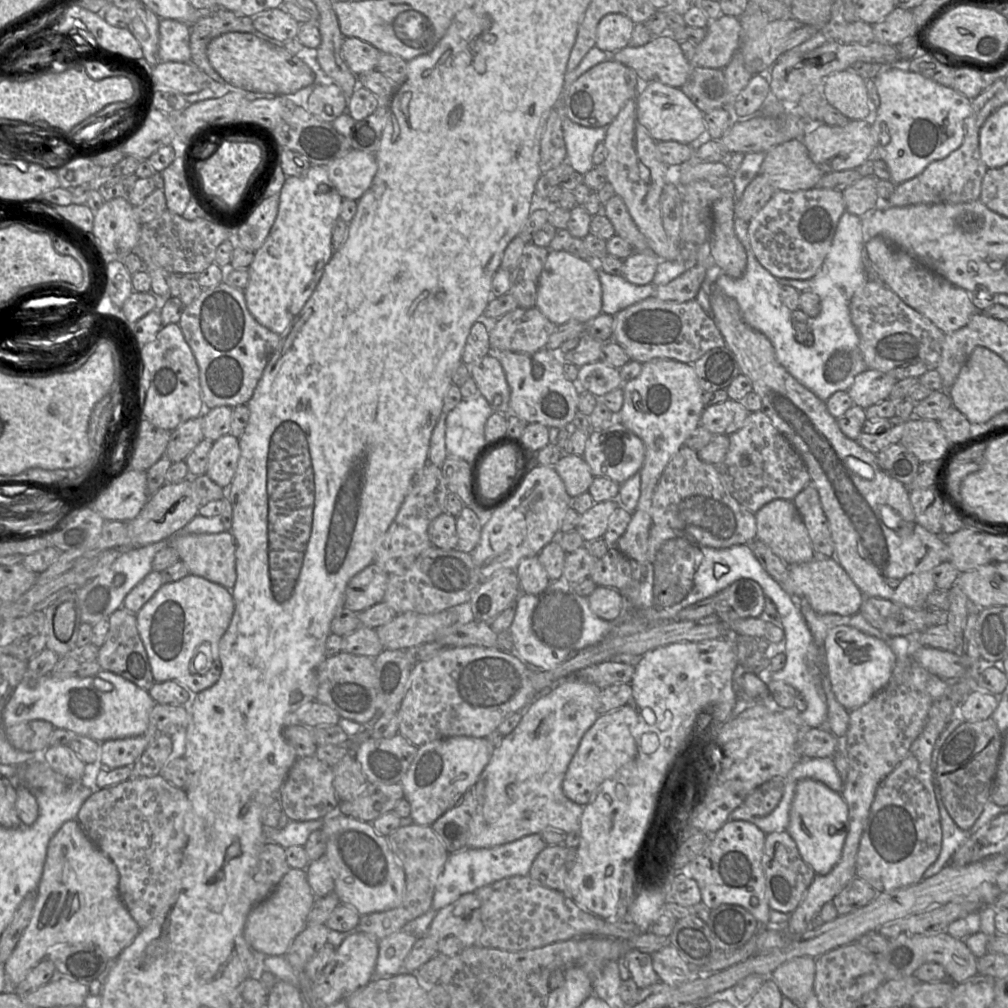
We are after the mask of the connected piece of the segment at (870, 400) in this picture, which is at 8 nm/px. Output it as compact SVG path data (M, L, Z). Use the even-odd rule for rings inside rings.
M866 369L859 373L847 390L854 405L866 409L889 398L895 385L894 377L874 369Z

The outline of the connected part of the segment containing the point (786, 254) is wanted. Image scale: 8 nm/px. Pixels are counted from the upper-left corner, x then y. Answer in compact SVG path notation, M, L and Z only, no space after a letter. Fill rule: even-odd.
M821 187L776 190L748 222L751 248L761 265L777 279L809 279L819 270L829 252L839 219L845 211L841 191Z

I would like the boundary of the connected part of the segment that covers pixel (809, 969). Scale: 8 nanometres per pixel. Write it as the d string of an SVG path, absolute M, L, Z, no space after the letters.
M795 957L780 964L770 975L784 997L796 1005L803 1005L814 994L815 959Z

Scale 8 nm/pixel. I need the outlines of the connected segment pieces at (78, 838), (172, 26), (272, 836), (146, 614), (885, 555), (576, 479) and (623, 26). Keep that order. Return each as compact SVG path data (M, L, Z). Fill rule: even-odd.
M76 819L65 822L49 842L29 924L4 964L9 988L19 985L28 972L47 957L51 949L63 944L92 943L110 960L116 959L141 930L124 905L118 885L119 873L112 860L90 840Z
M160 19L160 61L190 62L190 26L172 19Z
M323 819L309 821L289 821L283 829L265 828L266 842L274 842L284 849L290 846L303 846L309 835L323 826Z
M190 573L178 581L164 583L136 614L137 629L155 682L175 680L191 694L213 686L222 671L218 644L230 625L233 613L231 590L217 583ZM203 642L210 643L213 663L206 673L198 674L191 671L191 661Z
M715 283L710 288L709 301L711 306L711 315L722 334L725 347L728 347L736 357L740 371L747 376L752 382L752 388L761 398L761 411L765 413L771 420L773 426L788 440L792 447L799 453L804 461L807 471L810 475L811 485L818 491L821 505L825 516L827 518L831 536L834 542L834 558L847 572L853 582L857 585L859 590L865 597L879 597L888 599L890 601L900 603L910 608L922 608L926 605L927 596L936 589L933 579L933 569L943 561L949 560L948 546L941 541L937 534L929 532L925 529L916 519L914 510L911 506L909 499L908 488L891 477L879 465L877 454L874 454L863 448L856 440L851 440L846 437L838 426L837 419L833 417L826 403L815 395L811 390L807 389L800 382L798 382L777 360L774 347L771 341L760 331L755 330L749 326L743 319L740 307L737 301L725 294Z
M563 453L554 468L570 497L588 492L594 476L582 456Z
M611 13L598 24L596 46L608 55L629 46L635 23L626 15Z

